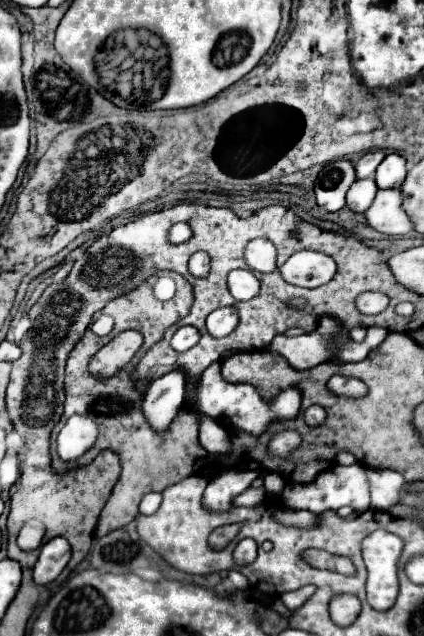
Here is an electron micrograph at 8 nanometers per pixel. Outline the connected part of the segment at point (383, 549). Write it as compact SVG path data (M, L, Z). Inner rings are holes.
M377 529L363 539L361 547L369 571L367 603L373 609L389 609L399 591L397 561L401 557L403 541L385 529Z

